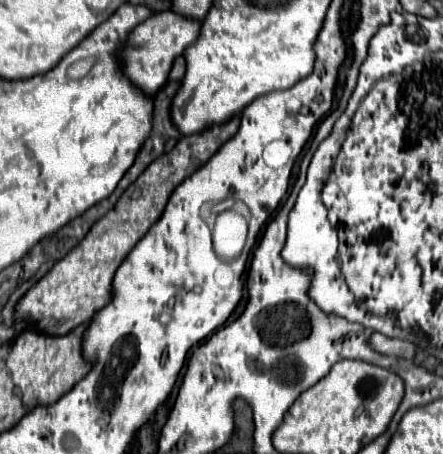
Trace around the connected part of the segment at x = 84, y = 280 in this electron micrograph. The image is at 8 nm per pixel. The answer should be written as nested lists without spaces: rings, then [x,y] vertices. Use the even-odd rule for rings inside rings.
[[[236,114],[224,124],[212,124],[198,134],[186,136],[170,154],[156,158],[138,176],[138,180],[126,188],[116,206],[90,228],[86,238],[60,262],[56,262],[54,268],[34,288],[28,290],[28,294],[16,306],[16,318],[30,318],[30,322],[38,324],[38,328],[46,334],[68,334],[76,326],[90,322],[92,316],[112,300],[112,278],[116,268],[162,216],[170,194],[238,132],[240,118],[242,114]]]

